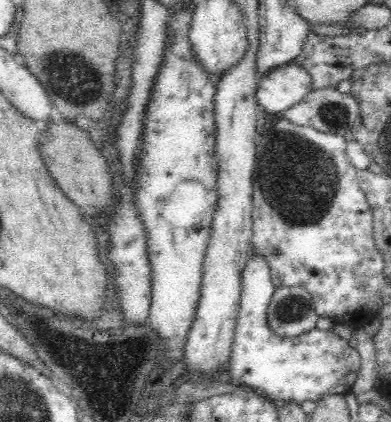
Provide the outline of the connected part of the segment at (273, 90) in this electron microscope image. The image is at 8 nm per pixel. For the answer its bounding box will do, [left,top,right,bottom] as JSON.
[256,63,312,119]

